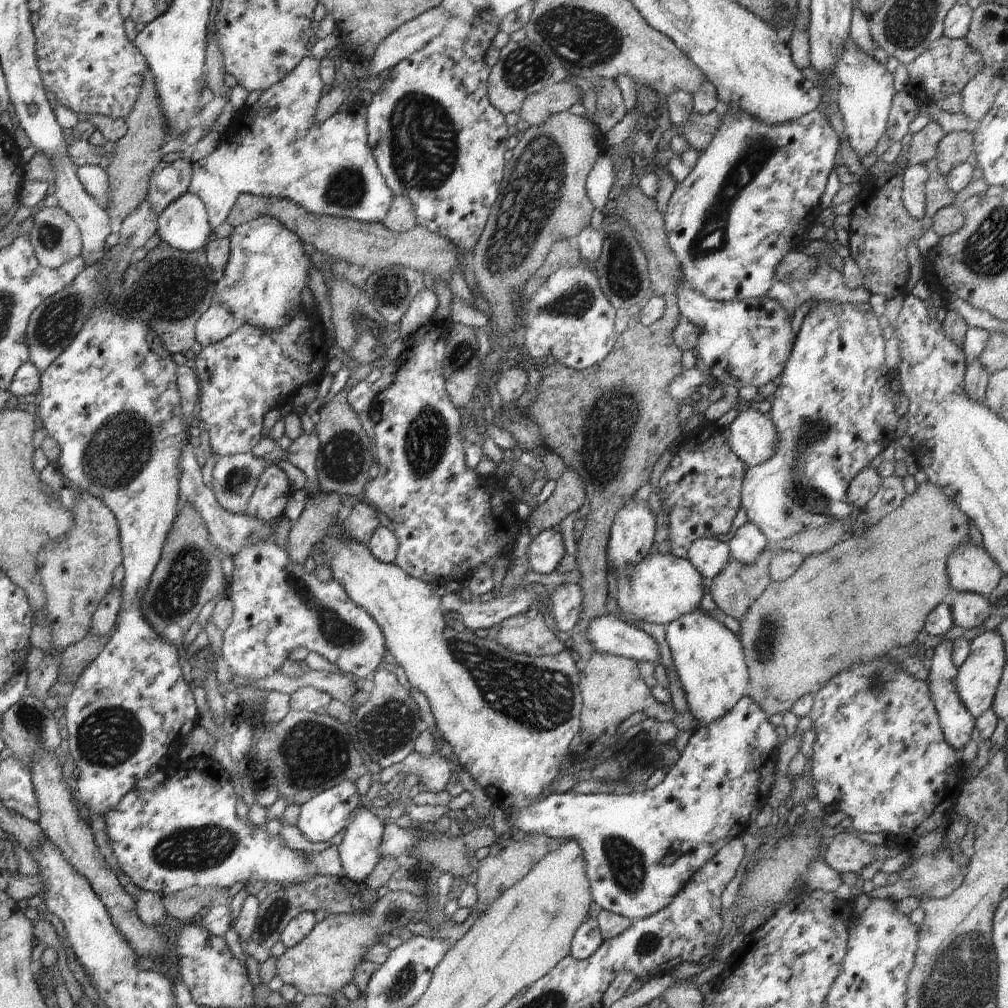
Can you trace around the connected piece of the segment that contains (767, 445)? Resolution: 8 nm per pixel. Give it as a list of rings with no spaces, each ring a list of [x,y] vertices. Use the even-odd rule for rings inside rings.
[[[756,407],[739,411],[726,429],[727,442],[745,466],[760,465],[772,458],[776,450],[776,428],[771,418],[757,411]]]

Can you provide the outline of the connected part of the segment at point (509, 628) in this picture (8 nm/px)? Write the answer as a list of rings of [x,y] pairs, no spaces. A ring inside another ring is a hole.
[[[538,610],[512,616],[501,625],[496,641],[515,654],[532,657],[556,656],[565,650],[564,643],[548,629]]]

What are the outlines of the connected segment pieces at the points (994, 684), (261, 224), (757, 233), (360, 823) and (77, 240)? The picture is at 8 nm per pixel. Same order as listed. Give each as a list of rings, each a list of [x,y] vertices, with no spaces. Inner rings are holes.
[[[996,630],[986,631],[972,640],[968,658],[958,669],[956,692],[960,702],[966,706],[966,710],[974,716],[974,719],[992,708],[1004,666],[1006,666],[1004,640]]]
[[[270,216],[234,227],[229,240],[230,262],[226,270],[216,278],[213,303],[228,306],[228,312],[232,312],[232,316],[243,323],[259,326],[264,330],[278,330],[292,318],[292,314],[296,314],[301,306],[302,290],[310,284],[308,270],[313,265],[309,256],[304,254],[302,242],[280,220]]]
[[[722,107],[721,113],[723,113],[723,120],[720,122],[720,128],[716,130],[712,142],[708,144],[706,150],[699,156],[697,165],[692,170],[692,173],[688,174],[688,177],[683,182],[676,184],[676,190],[669,200],[663,220],[668,246],[670,246],[670,250],[676,256],[686,282],[696,292],[702,292],[708,299],[729,302],[732,300],[764,297],[764,294],[767,294],[768,290],[774,286],[776,283],[776,268],[780,266],[780,262],[782,262],[784,256],[790,250],[795,250],[805,240],[804,234],[814,224],[818,214],[823,209],[820,204],[820,198],[825,194],[827,182],[830,180],[829,177],[837,164],[836,155],[840,142],[829,122],[829,118],[826,118],[818,109],[783,124],[762,122],[762,120],[753,118],[748,112],[744,112],[744,110],[730,110],[730,108],[725,109],[725,107]]]
[[[360,806],[352,822],[346,824],[344,837],[337,848],[343,872],[350,881],[364,883],[374,866],[378,865],[384,828],[382,820],[364,806]]]
[[[40,207],[28,232],[38,263],[56,269],[68,260],[81,256],[82,242],[78,226],[59,207]]]

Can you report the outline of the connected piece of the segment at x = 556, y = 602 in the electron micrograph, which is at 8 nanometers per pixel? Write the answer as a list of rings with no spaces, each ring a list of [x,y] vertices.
[[[562,584],[554,587],[550,592],[552,607],[550,611],[554,614],[556,626],[559,631],[568,632],[576,626],[580,612],[584,606],[584,594],[579,584]]]

